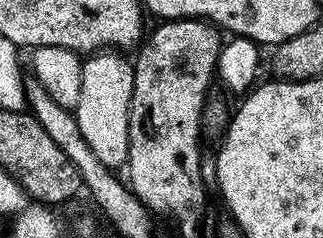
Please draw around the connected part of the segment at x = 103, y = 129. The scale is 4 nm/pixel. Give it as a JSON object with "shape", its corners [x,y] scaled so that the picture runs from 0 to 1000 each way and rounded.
{"shape":[[[294,214],[254,261],[248,433],[235,462],[248,550],[272,597],[272,618],[285,618],[297,668],[344,702],[378,702],[390,685],[412,345],[415,282],[406,244],[375,218]]]}

